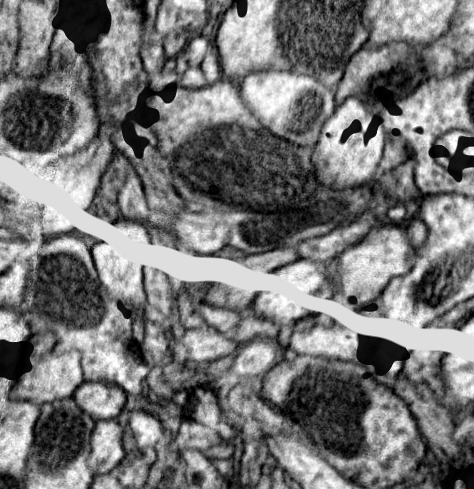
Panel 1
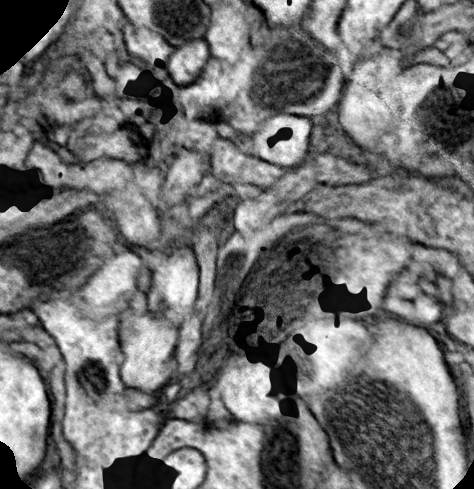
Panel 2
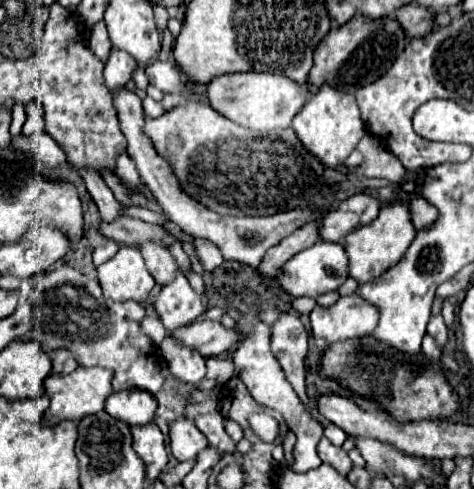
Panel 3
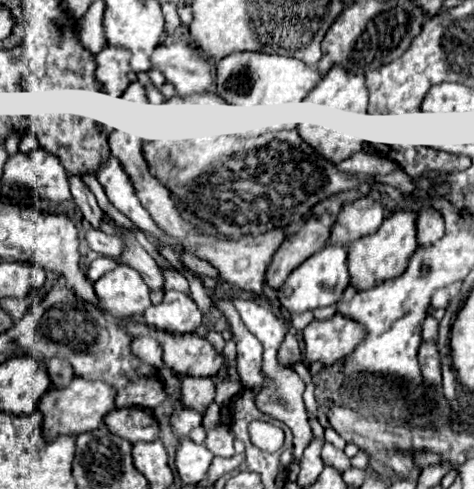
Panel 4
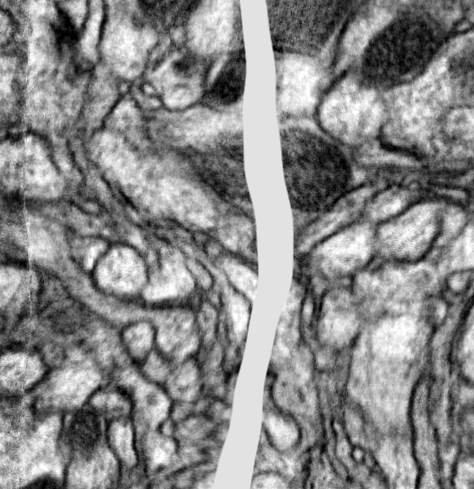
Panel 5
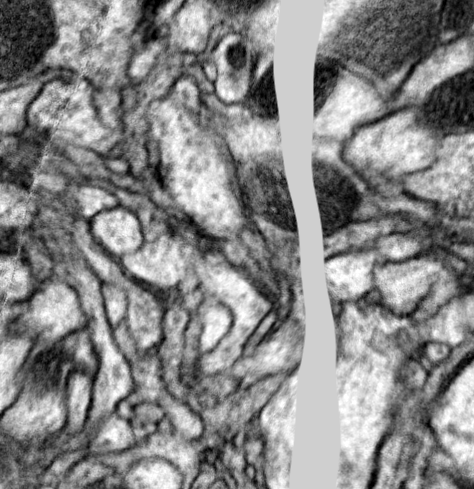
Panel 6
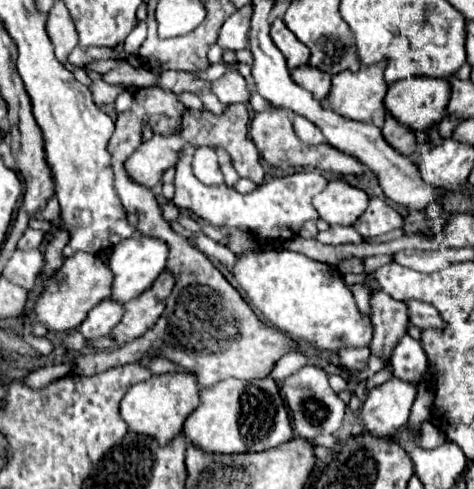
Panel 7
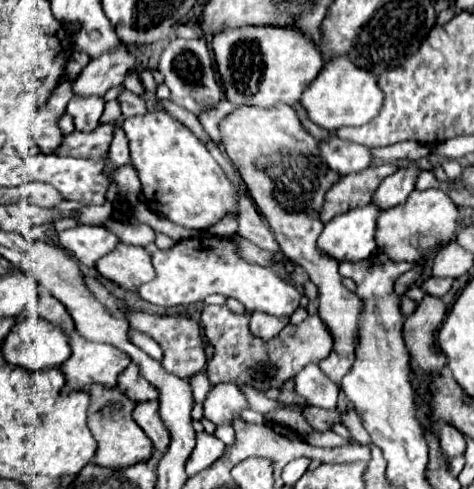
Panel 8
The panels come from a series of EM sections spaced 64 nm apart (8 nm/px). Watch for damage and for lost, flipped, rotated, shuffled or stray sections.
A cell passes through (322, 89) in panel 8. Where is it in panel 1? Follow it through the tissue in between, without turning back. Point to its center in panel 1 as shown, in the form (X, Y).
(349, 150)

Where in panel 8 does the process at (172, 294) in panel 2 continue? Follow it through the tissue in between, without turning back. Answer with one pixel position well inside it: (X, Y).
(351, 237)

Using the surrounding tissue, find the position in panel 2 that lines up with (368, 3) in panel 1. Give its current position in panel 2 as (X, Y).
(365, 480)

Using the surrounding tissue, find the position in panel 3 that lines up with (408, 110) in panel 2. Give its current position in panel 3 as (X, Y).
(28, 209)

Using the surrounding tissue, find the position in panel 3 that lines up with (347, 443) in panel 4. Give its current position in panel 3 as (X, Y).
(347, 434)

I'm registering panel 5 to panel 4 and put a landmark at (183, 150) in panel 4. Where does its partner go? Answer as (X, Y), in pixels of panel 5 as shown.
(178, 123)

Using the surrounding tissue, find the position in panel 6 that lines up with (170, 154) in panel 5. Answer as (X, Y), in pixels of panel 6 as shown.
(212, 150)

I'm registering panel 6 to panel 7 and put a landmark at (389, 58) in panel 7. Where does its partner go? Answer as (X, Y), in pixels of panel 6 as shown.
(13, 324)

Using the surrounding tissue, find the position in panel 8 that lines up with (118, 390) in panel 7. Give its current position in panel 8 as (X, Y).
(378, 125)

